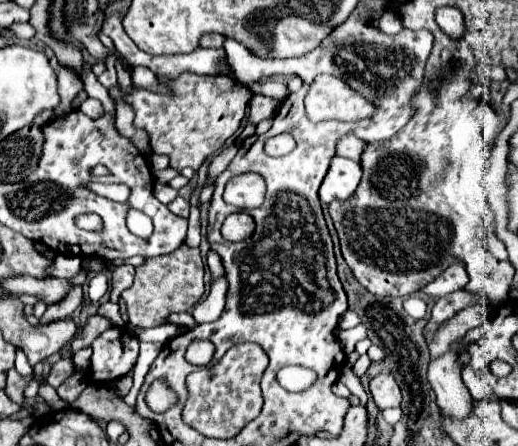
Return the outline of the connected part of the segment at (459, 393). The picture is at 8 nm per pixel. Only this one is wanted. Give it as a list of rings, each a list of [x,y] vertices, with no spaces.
[[[455,348],[439,360],[429,362],[429,384],[437,396],[437,406],[443,416],[463,420],[471,414],[473,398],[461,380],[461,362]]]

